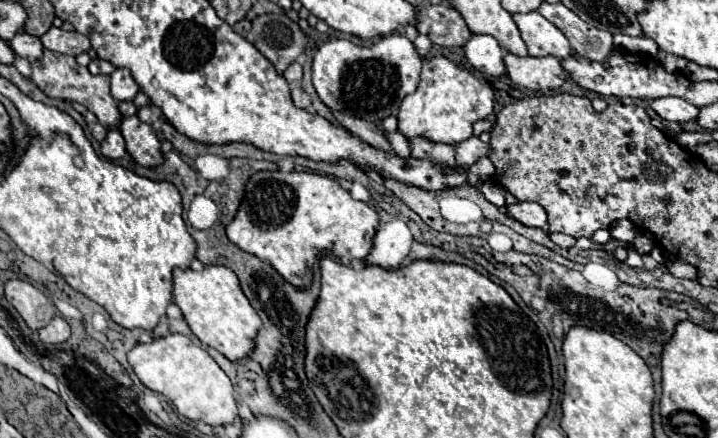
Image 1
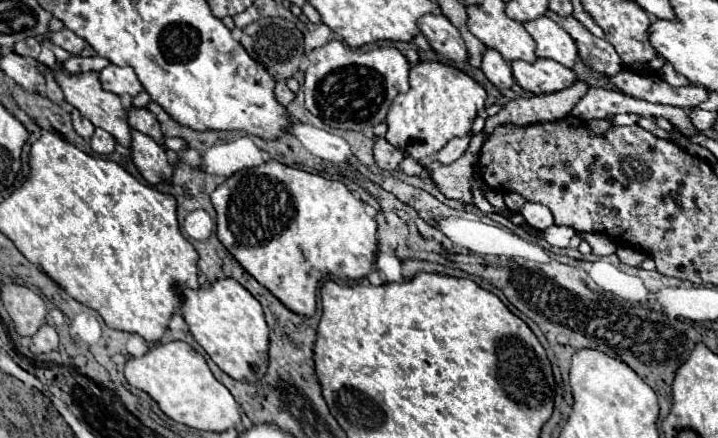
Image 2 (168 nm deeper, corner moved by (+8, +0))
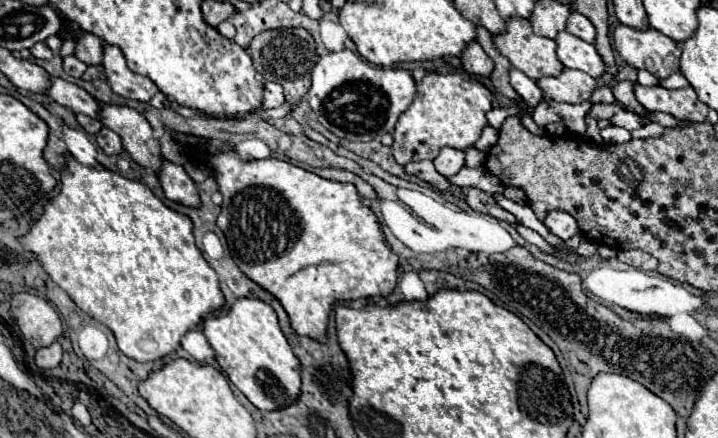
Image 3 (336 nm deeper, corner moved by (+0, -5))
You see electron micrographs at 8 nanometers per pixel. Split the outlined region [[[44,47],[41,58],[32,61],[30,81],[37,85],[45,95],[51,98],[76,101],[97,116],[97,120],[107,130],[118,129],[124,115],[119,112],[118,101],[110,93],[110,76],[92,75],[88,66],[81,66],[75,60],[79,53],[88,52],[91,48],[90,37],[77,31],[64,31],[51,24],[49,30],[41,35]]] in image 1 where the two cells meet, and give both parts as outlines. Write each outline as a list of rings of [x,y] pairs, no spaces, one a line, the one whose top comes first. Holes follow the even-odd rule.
[[[52,24],[49,30],[41,35],[40,40],[44,49],[73,56],[88,52],[91,48],[90,37],[87,35],[73,30],[64,31]]]
[[[44,49],[41,58],[32,61],[30,81],[51,98],[76,101],[97,116],[107,130],[118,129],[124,115],[119,112],[118,101],[110,93],[110,76],[92,75],[88,66],[81,66],[75,56]]]

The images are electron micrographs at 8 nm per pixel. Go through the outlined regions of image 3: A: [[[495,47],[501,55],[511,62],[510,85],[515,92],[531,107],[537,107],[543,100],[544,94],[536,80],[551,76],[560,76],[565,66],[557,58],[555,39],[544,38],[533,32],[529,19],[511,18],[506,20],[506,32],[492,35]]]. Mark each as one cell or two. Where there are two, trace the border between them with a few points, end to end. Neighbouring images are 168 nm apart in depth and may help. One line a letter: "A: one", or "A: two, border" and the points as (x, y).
A: two, border (512, 68), (520, 69), (535, 81)

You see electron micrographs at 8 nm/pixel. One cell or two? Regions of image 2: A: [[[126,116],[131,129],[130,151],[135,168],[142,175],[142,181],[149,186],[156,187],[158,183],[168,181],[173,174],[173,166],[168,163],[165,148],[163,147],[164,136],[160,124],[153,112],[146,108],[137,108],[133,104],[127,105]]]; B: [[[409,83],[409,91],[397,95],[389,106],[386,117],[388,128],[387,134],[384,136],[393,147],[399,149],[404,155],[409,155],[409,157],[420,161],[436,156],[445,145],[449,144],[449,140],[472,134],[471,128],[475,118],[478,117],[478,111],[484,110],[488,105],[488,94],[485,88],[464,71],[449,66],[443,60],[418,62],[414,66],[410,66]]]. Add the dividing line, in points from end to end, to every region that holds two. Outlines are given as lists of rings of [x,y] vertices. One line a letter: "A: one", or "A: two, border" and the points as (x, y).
A: two, border (132, 129), (136, 128), (148, 134), (162, 146)
B: one

